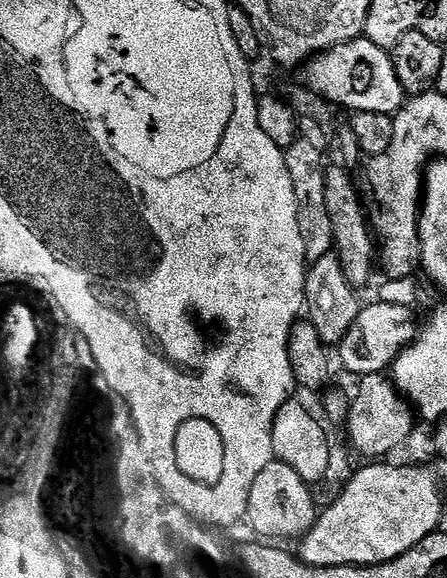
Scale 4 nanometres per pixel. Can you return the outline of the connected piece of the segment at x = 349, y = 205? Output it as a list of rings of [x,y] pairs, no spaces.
[[[331,165],[327,169],[324,180],[325,199],[328,200],[328,212],[332,216],[334,250],[342,265],[344,276],[348,276],[348,280],[355,288],[363,288],[362,286],[369,284],[374,270],[376,274],[376,238],[372,233],[371,219],[369,222],[362,211],[362,198],[354,187],[354,178],[345,170],[347,167],[342,166]]]

